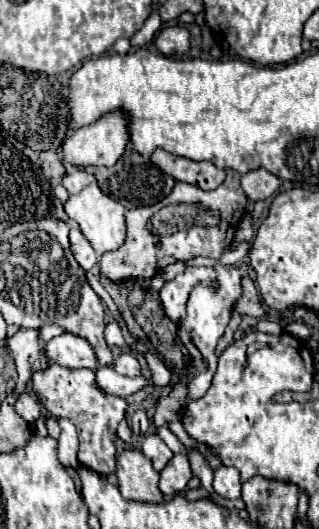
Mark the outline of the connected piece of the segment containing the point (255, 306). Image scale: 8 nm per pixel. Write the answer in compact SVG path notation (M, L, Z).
M244 276L242 288L244 288L244 294L236 302L234 310L238 314L242 314L242 316L246 314L246 316L254 316L254 318L270 318L268 312L266 312L266 308L264 308L264 304L262 304L262 300L260 300L260 296L258 296L258 290L256 290L254 282L248 276Z

